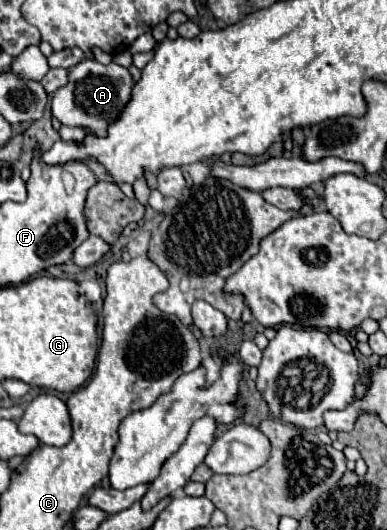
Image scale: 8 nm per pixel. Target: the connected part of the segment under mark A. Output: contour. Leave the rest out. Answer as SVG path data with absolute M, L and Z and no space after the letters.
M82 60L68 70L68 84L52 94L52 116L66 126L80 126L98 136L106 134L106 126L114 122L120 110L126 106L132 88L132 76L118 64L100 64L96 60Z

